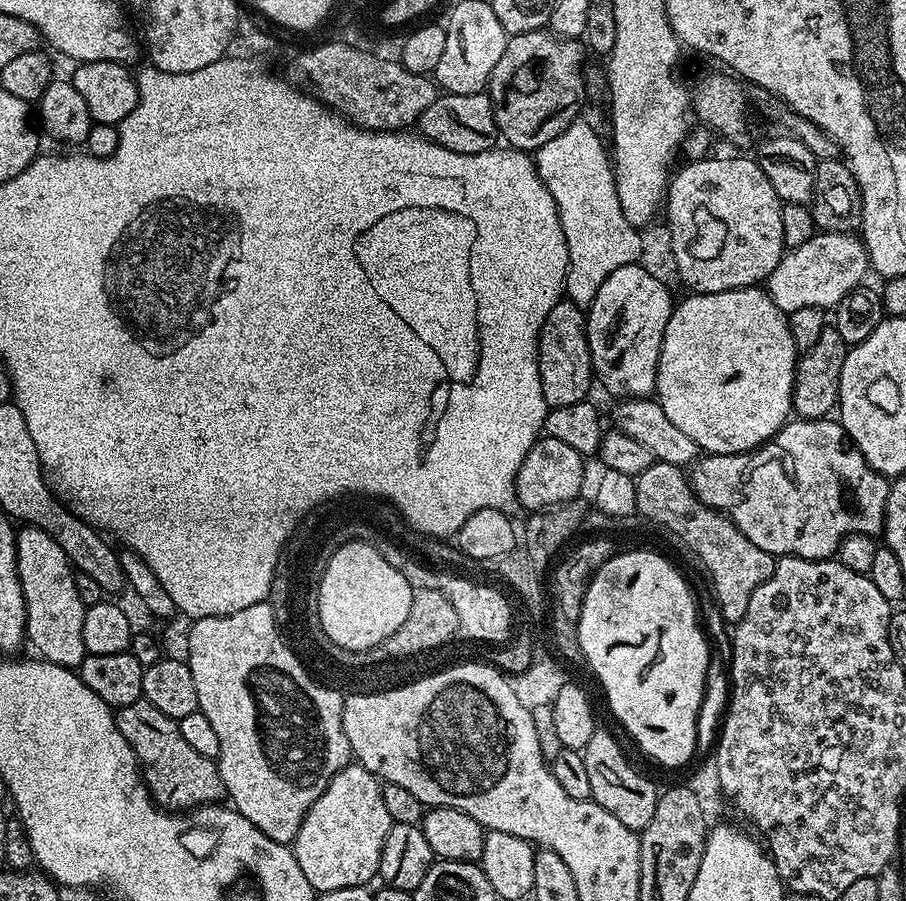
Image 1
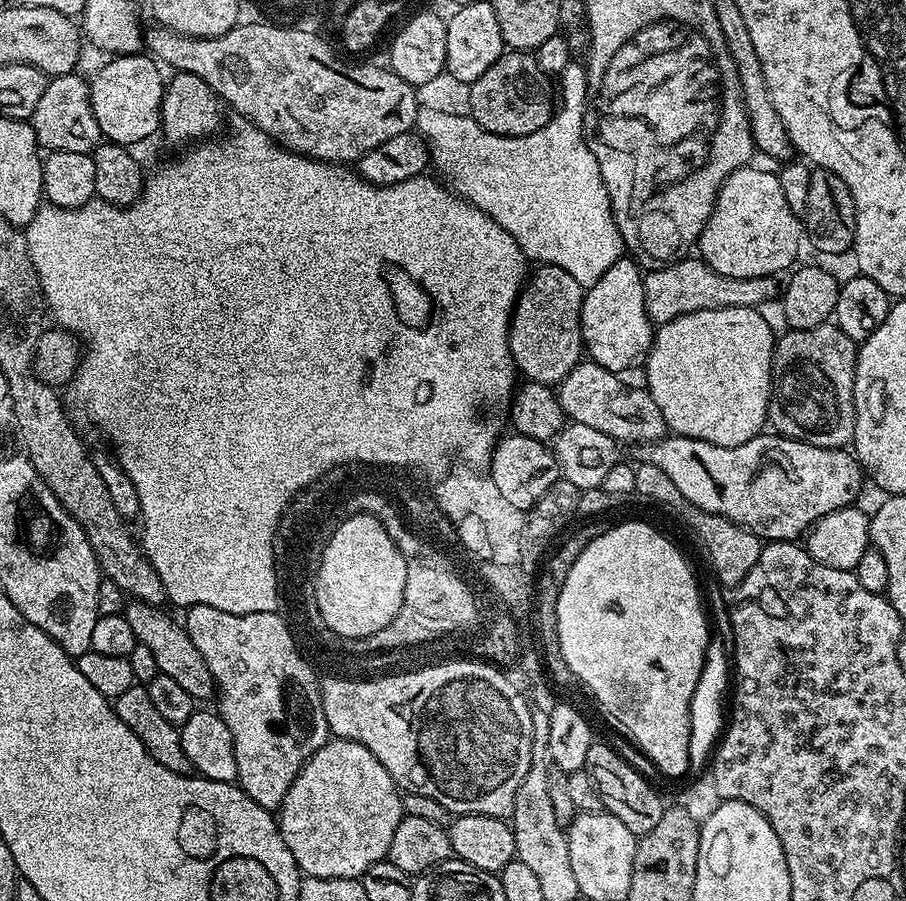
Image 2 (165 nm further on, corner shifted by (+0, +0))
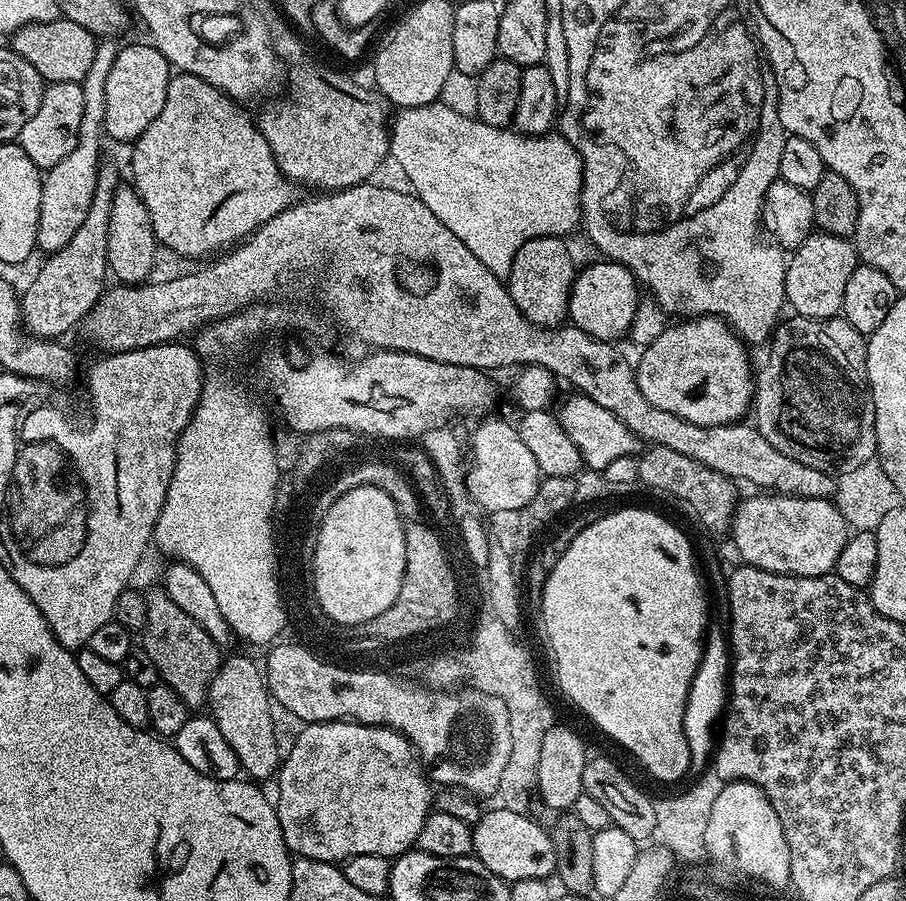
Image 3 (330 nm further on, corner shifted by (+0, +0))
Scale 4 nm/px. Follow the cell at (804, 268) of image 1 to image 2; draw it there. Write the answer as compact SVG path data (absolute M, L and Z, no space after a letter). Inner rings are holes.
M681 258L656 266L653 272L644 272L642 294L646 302L646 314L653 325L674 322L682 314L694 314L694 310L718 310L719 308L755 308L767 300L777 299L778 284L771 276L762 278L726 278L699 258Z

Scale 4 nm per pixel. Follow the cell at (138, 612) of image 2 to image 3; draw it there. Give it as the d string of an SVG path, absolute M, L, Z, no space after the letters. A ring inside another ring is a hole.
M232 656L223 661L212 684L208 688L208 712L212 720L225 735L226 742L233 747L238 755L241 769L251 778L258 782L272 777L279 771L282 763L282 750L278 748L278 740L274 732L274 718L272 708L274 701L268 692L268 681L264 679L264 670L259 663L255 664L248 656Z

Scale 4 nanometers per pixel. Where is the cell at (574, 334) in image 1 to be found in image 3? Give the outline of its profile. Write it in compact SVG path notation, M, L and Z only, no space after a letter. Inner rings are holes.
M539 236L538 238L530 238L527 242L520 247L518 254L514 254L512 259L512 269L506 278L506 287L510 298L514 298L514 306L518 306L518 310L522 310L522 314L530 321L531 324L537 324L539 328L558 328L565 323L568 315L568 296L572 292L572 284L576 281L576 273L578 271L577 265L572 265L572 256L568 253L568 248L564 245L565 241L559 236Z

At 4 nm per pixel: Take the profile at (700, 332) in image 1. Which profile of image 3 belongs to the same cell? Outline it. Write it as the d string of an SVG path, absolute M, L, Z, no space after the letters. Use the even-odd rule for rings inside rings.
M698 316L695 318L685 319L683 322L676 322L673 326L665 327L662 334L658 334L658 338L654 338L654 342L650 342L650 346L643 349L639 353L640 361L635 361L636 381L638 382L638 390L642 390L642 394L650 401L650 406L658 406L658 410L666 410L669 414L678 414L678 418L686 418L686 422L694 422L698 426L722 426L723 424L734 424L745 419L744 416L749 415L750 409L754 404L754 368L748 365L748 352L745 341L733 332L732 327L719 316Z

